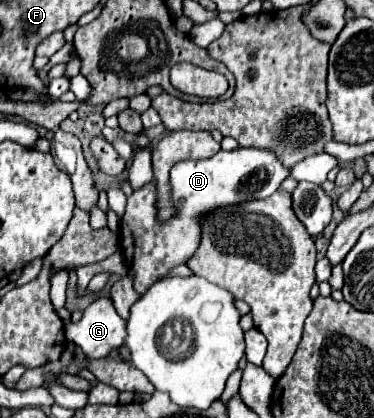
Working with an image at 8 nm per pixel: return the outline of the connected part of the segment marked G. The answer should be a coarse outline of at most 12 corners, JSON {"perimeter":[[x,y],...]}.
{"perimeter":[[106,296],[96,298],[66,338],[88,358],[120,348],[126,320]]}

